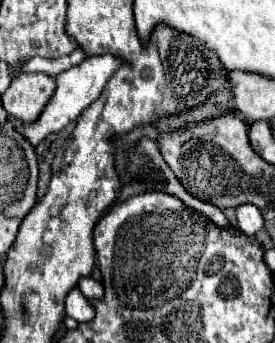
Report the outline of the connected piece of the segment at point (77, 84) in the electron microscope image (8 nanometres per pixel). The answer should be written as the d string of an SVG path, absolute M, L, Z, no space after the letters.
M102 54L102 56L88 56L82 64L72 66L64 72L60 72L56 76L56 92L50 98L50 102L46 104L44 112L40 114L40 118L34 124L20 124L16 122L16 128L30 140L32 146L36 146L40 140L44 140L50 132L58 132L64 126L68 126L72 120L78 120L80 114L100 98L104 86L108 84L108 80L114 76L114 72L118 68L122 68L126 62L122 58L110 56L110 54Z

